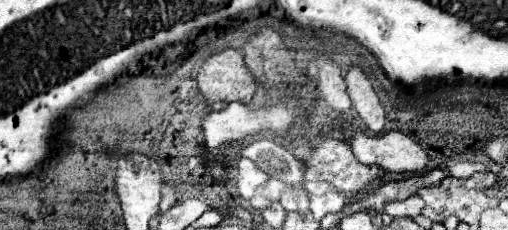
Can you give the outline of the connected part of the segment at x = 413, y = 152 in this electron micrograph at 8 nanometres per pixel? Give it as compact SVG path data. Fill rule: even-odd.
M398 130L382 136L356 132L350 138L350 148L362 164L376 164L388 172L422 172L428 162L426 150Z

